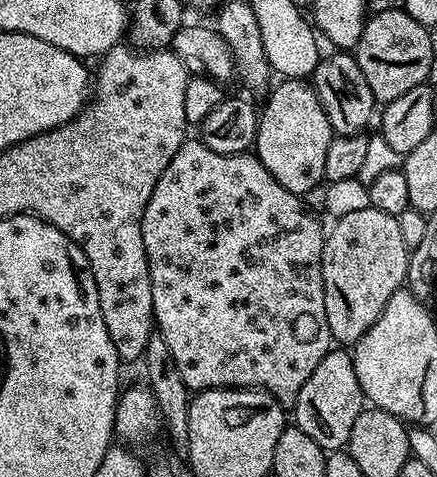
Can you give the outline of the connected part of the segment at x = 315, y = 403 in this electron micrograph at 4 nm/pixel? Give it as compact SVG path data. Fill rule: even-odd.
M331 348L312 368L312 376L300 388L300 396L292 407L293 425L300 427L324 451L340 450L349 443L352 436L352 424L356 424L356 416L364 408L364 395L360 388L360 380L356 380L356 368L353 357L342 348Z

